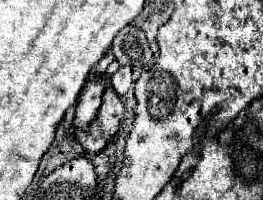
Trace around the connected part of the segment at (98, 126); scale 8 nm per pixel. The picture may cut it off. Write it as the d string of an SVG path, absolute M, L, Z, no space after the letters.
M105 84L103 104L99 108L99 114L97 114L95 122L91 122L91 128L85 130L85 132L75 130L75 138L81 138L83 148L97 154L117 134L123 116L125 116L123 100L115 94L115 90L111 90L111 84Z

